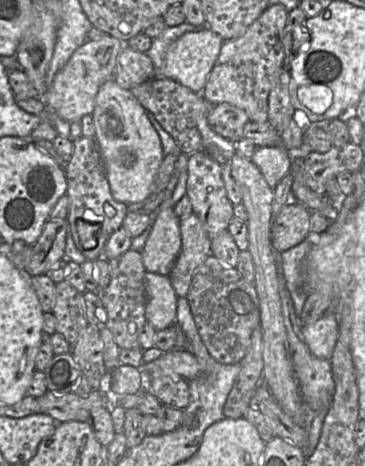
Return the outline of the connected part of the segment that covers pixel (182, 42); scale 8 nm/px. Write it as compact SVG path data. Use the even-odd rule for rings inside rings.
M208 27L183 34L169 47L162 76L180 83L196 94L201 94L223 41Z

